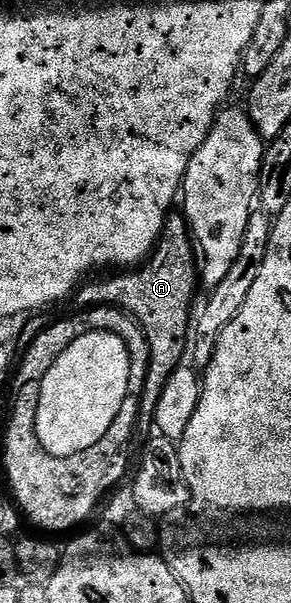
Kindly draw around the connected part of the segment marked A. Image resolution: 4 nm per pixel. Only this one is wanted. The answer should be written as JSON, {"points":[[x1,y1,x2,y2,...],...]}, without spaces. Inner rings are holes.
{"points":[[175,212,168,217,164,227,162,234,159,235,159,241,155,243,155,248,153,253,144,261,142,264,136,265,134,268,124,269,122,272,115,272,108,282,103,282,99,286,99,294,100,299,106,300,117,310,121,310,124,313,131,315,136,322,142,326,143,331,147,334,147,339,149,340,149,372,147,373,147,383,145,384,145,388,143,389,143,394,139,397,139,421,137,423,138,433,141,435,152,433,153,427,155,425,155,413,157,412,157,400,161,400,161,392,165,388,165,384,169,380,169,376,173,376,173,372,177,372,177,368,181,365,184,365,186,356,189,354,189,335,193,330,193,314,191,318,191,305,195,302,195,289,200,289,201,279,199,276,199,262,197,261,197,247,191,237,191,227,187,224,187,219,183,217,182,213]]}

